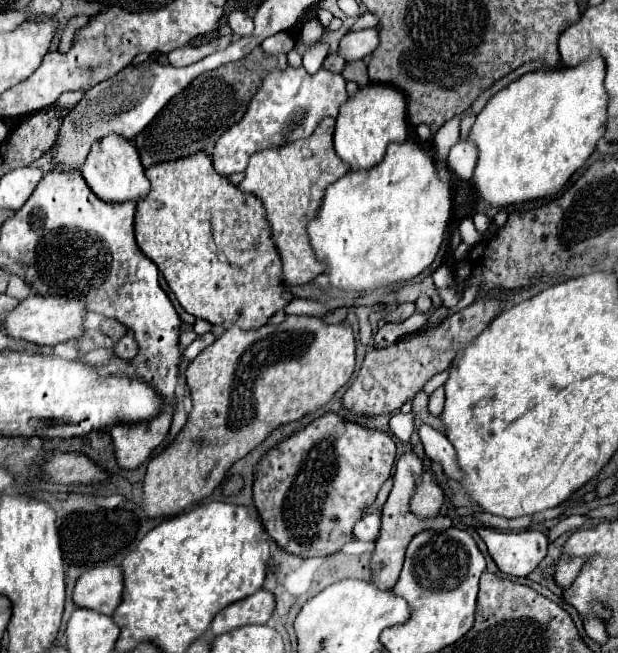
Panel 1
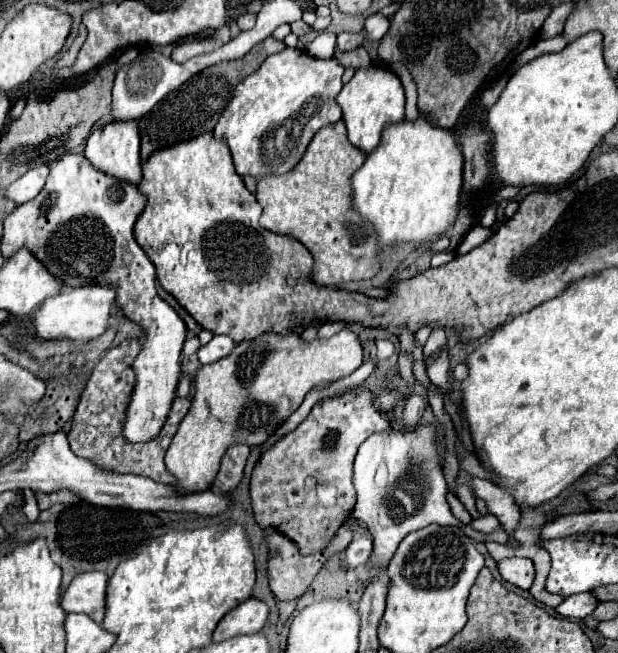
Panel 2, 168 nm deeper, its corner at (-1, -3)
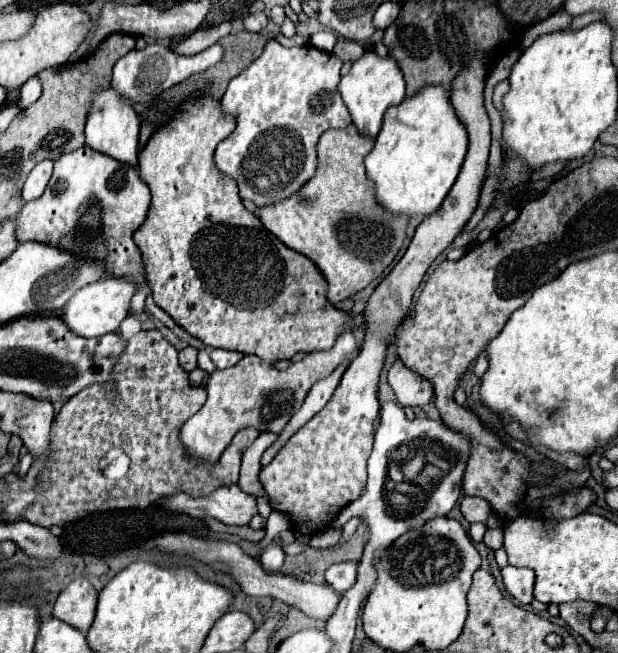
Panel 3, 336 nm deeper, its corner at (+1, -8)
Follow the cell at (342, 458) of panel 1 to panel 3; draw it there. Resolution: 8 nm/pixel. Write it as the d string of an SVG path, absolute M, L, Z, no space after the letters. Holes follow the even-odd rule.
M468 65L452 83L452 107L462 121L462 125L468 131L468 153L464 159L464 165L460 169L460 175L450 189L448 197L440 205L440 209L426 217L412 241L404 257L396 263L396 267L382 279L382 283L374 289L372 297L368 299L368 305L364 309L368 317L366 327L366 343L360 349L358 357L350 363L346 369L338 389L334 391L332 399L326 403L322 411L318 411L302 429L298 429L288 443L276 453L270 465L262 467L260 481L264 485L264 491L268 493L272 507L290 521L300 521L308 529L296 529L304 535L316 535L326 531L336 515L352 501L356 501L362 495L362 489L366 485L366 459L372 449L374 441L374 427L380 417L380 405L376 397L378 389L378 375L384 365L386 357L386 345L400 325L400 321L406 317L414 289L420 285L426 269L432 265L432 261L454 241L454 237L466 227L468 219L478 207L478 197L486 179L488 171L488 151L490 151L490 119L486 115L484 103L482 103L482 91L484 91L484 77L486 77L486 65Z

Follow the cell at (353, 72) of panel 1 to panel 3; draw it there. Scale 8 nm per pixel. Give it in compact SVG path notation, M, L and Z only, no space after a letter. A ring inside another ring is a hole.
M338 39L336 47L334 47L334 53L336 53L336 57L340 57L340 61L350 61L350 63L354 63L354 61L358 61L358 57L360 57L362 53L366 53L366 49L364 49L364 45L360 45L360 43L356 43L356 41Z

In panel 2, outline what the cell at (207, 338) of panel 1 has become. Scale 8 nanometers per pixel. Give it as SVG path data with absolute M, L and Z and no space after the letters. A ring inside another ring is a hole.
M214 336L206 346L198 350L198 358L202 364L214 364L214 360L230 356L234 346L236 344L228 336Z

